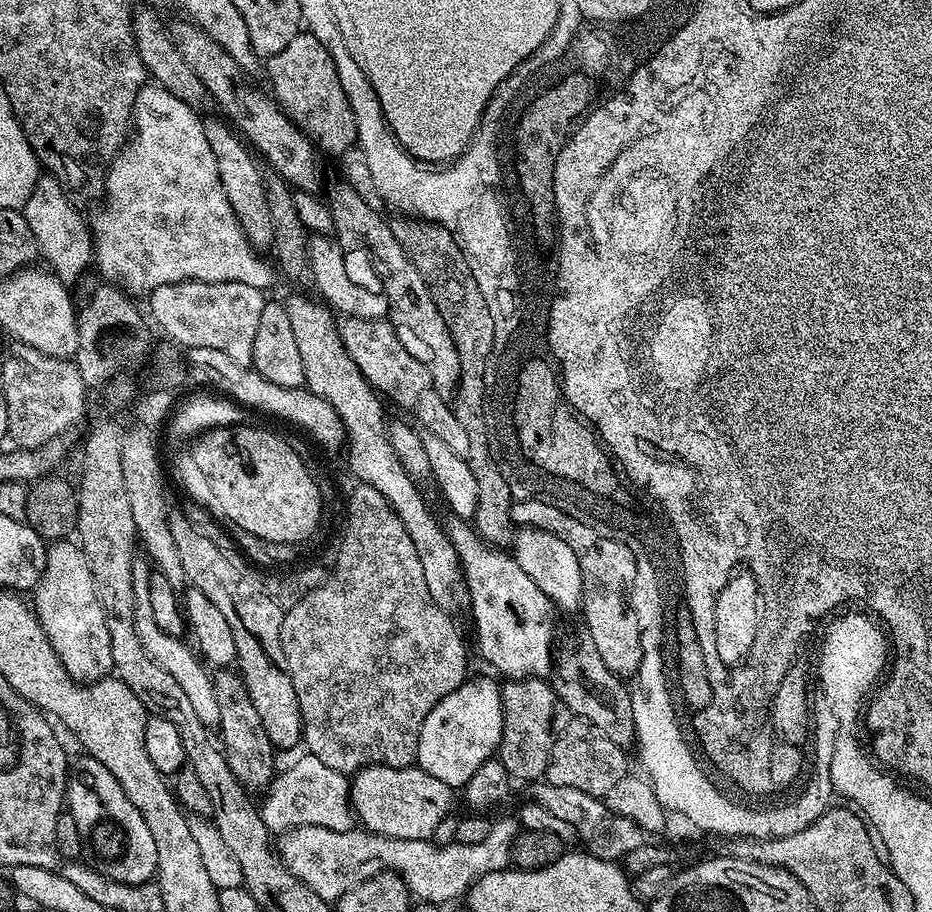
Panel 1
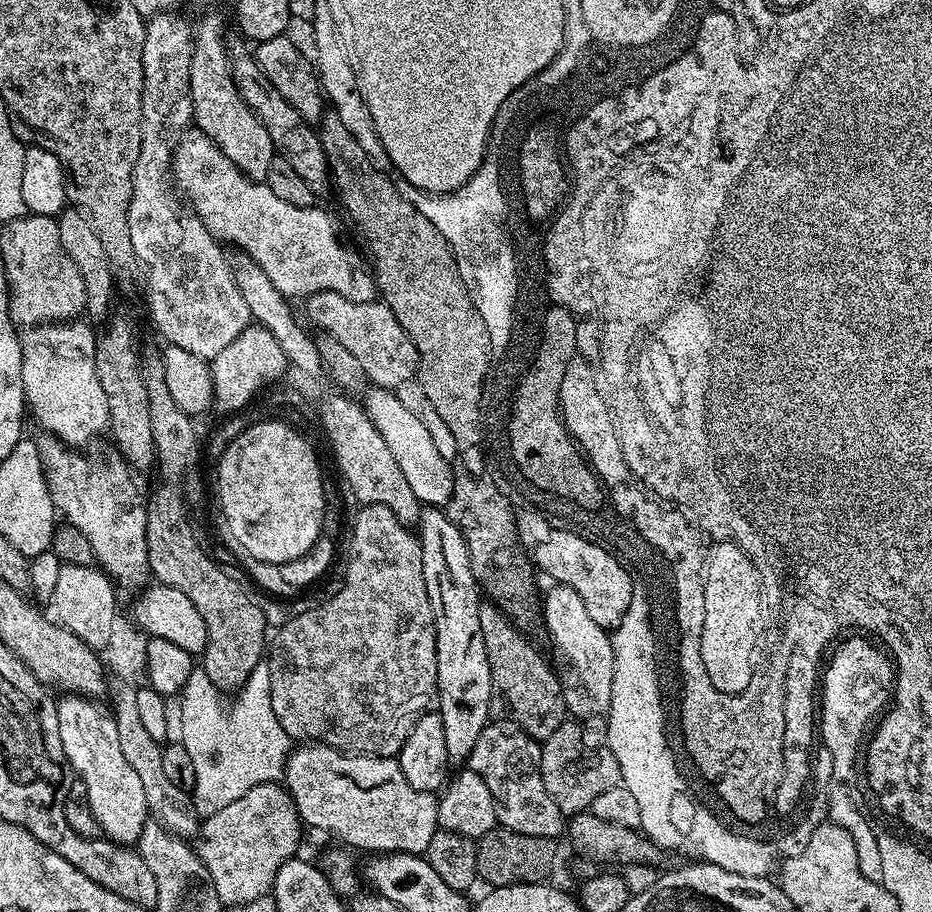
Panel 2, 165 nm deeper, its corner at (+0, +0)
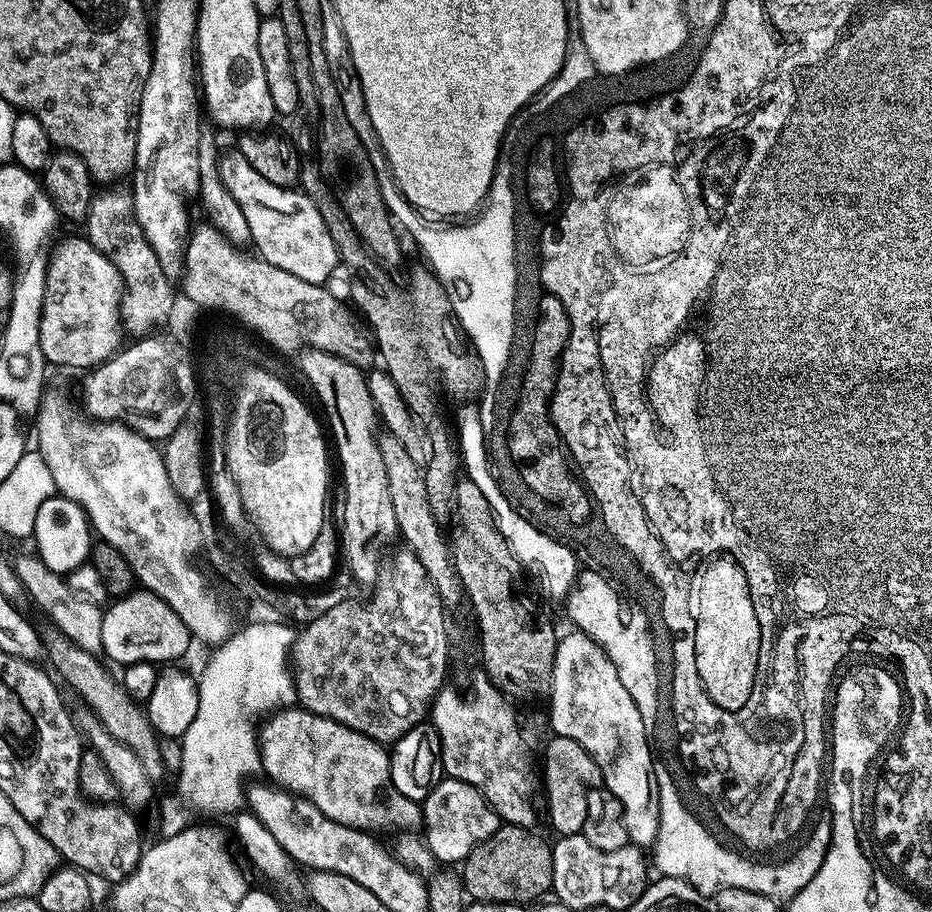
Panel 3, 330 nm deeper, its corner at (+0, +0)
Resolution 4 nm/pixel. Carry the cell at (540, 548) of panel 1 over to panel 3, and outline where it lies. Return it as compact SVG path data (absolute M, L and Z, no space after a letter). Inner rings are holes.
M572 630L576 632L572 632L569 636L561 635L559 637L558 643L556 645L556 657L554 658L554 666L552 667L552 690L550 693L550 701L552 700L552 709L549 710L548 716L552 719L552 732L557 736L561 736L562 738L574 738L574 742L578 742L578 746L582 746L582 750L586 750L586 754L590 754L590 758L594 758L594 762L598 766L598 770L600 771L600 778L603 784L603 787L607 788L610 794L614 794L614 798L618 798L618 802L622 802L622 810L624 811L624 821L626 822L626 834L628 835L629 841L633 845L637 846L652 846L656 843L656 834L658 832L658 822L660 821L660 810L658 807L658 797L654 791L654 777L652 775L652 751L650 750L650 746L648 745L648 739L646 738L646 732L642 727L642 714L638 714L638 706L634 706L634 698L630 698L630 690L626 690L626 686L622 686L622 678L618 678L618 670L614 666L614 662L609 658L605 645L595 644L594 641L591 640L590 637L587 636L587 631L584 630Z

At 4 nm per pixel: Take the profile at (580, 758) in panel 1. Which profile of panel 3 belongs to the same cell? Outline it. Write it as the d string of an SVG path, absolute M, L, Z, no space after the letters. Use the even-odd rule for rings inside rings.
M553 735L551 739L544 748L544 768L542 764L542 796L546 804L548 800L546 820L548 816L557 837L583 833L588 793L593 788L601 787L600 771L594 758L590 758L590 754L586 754L574 738Z

